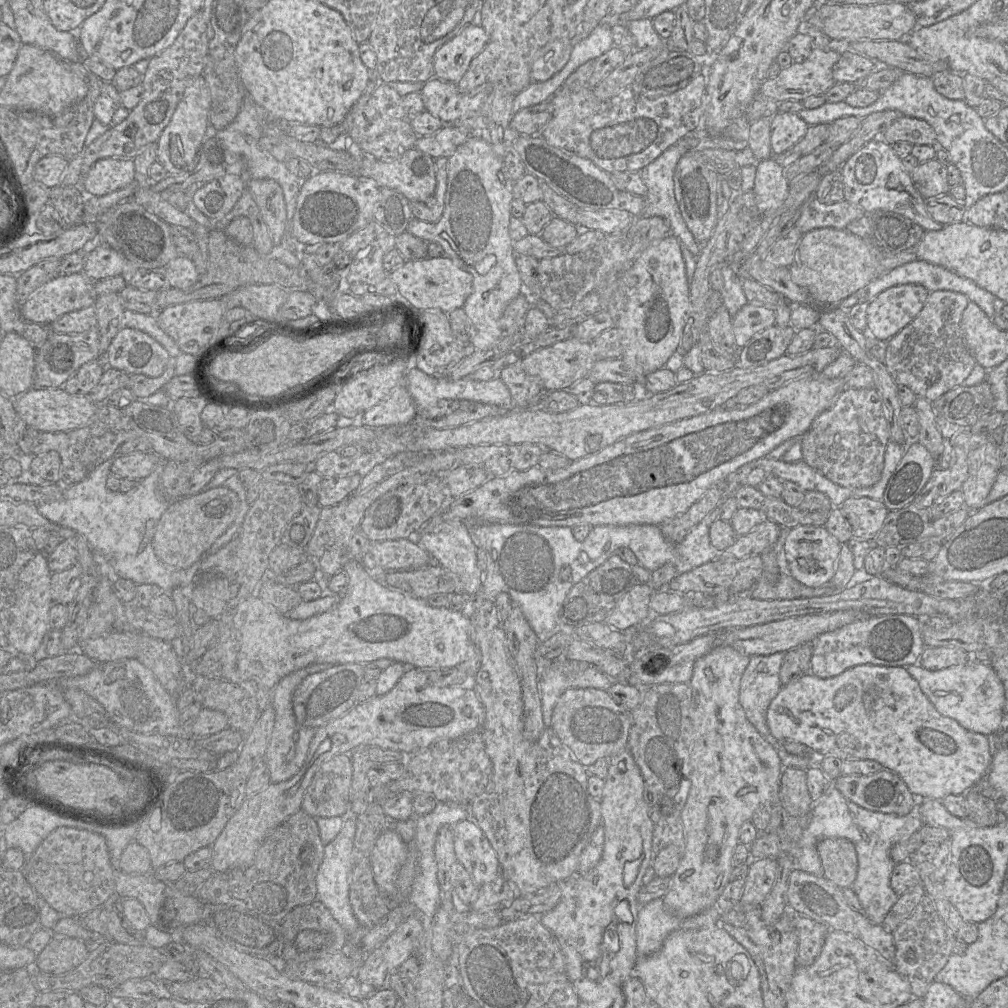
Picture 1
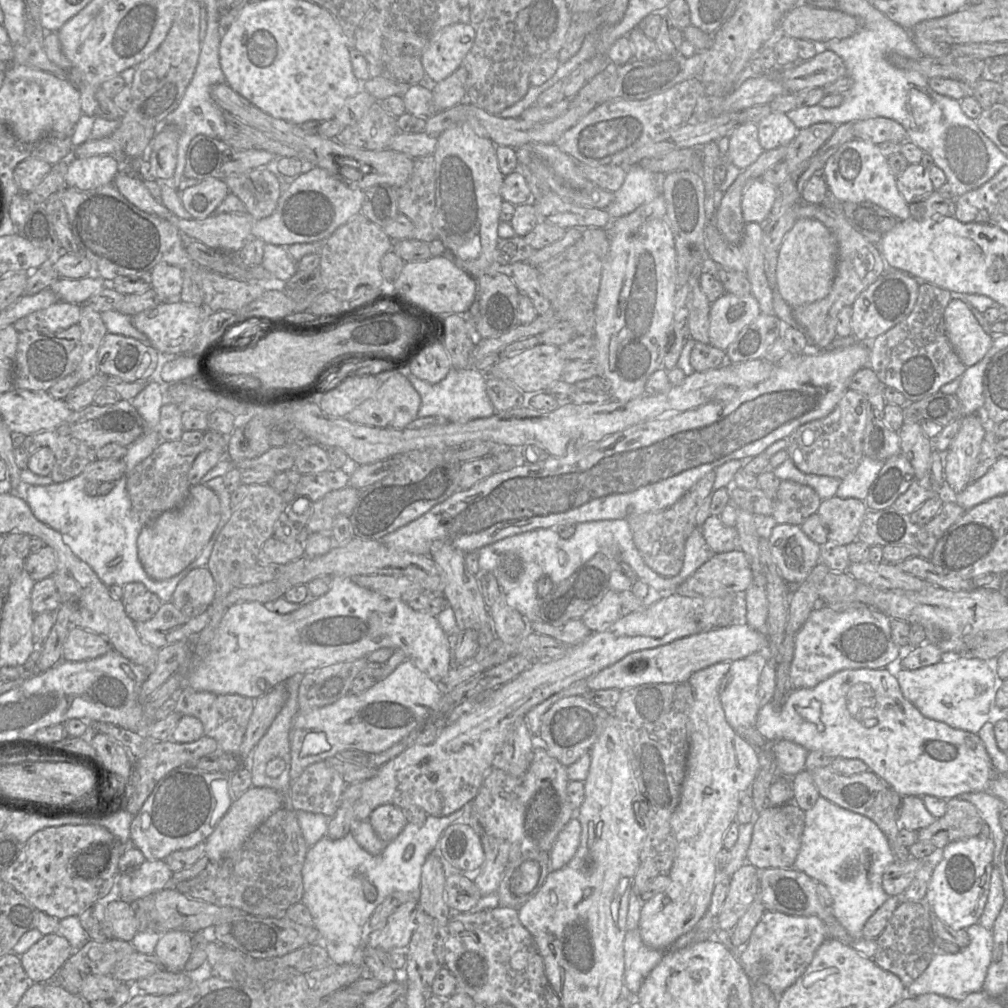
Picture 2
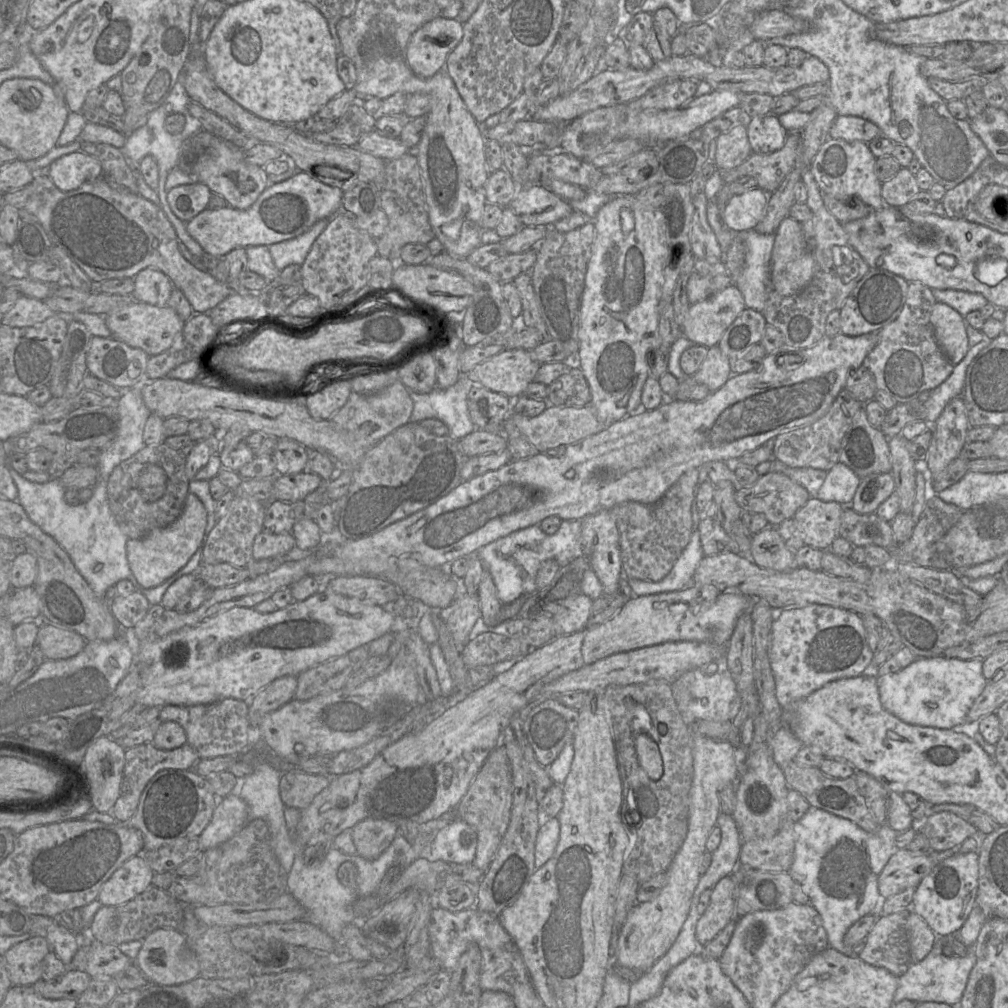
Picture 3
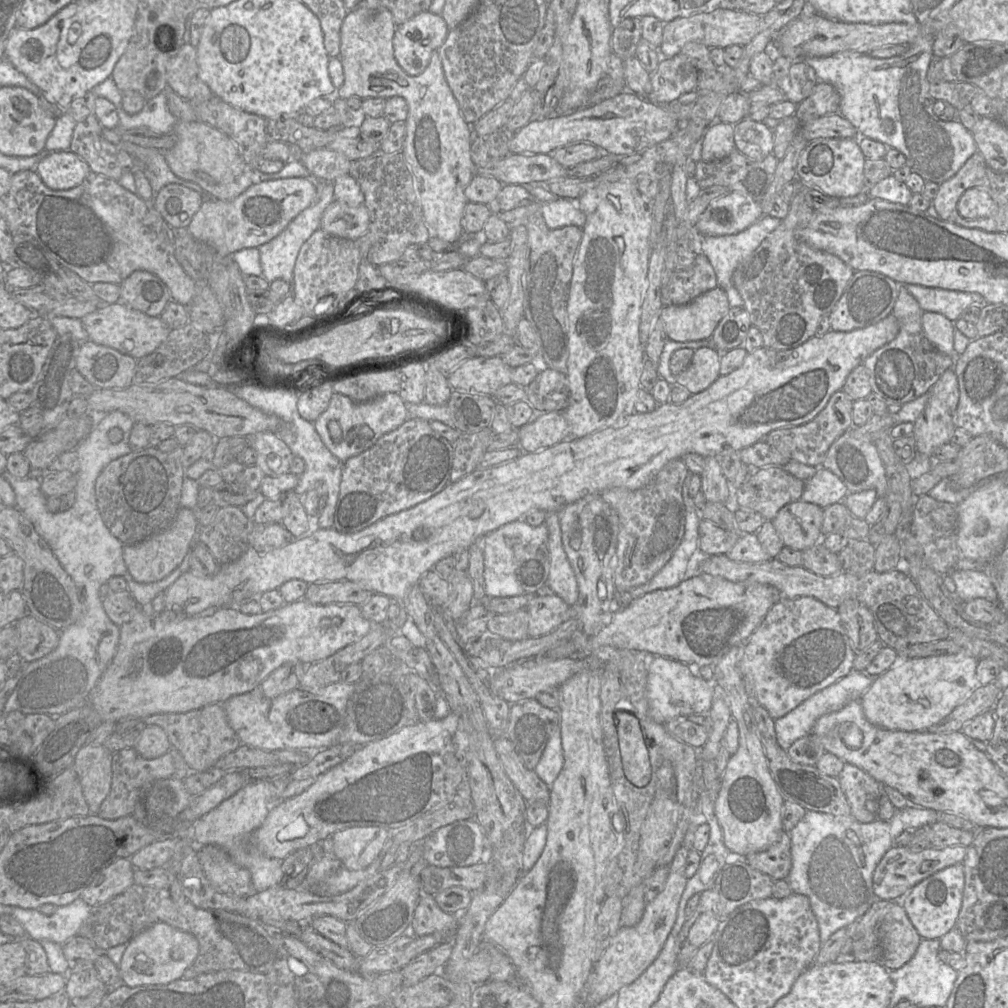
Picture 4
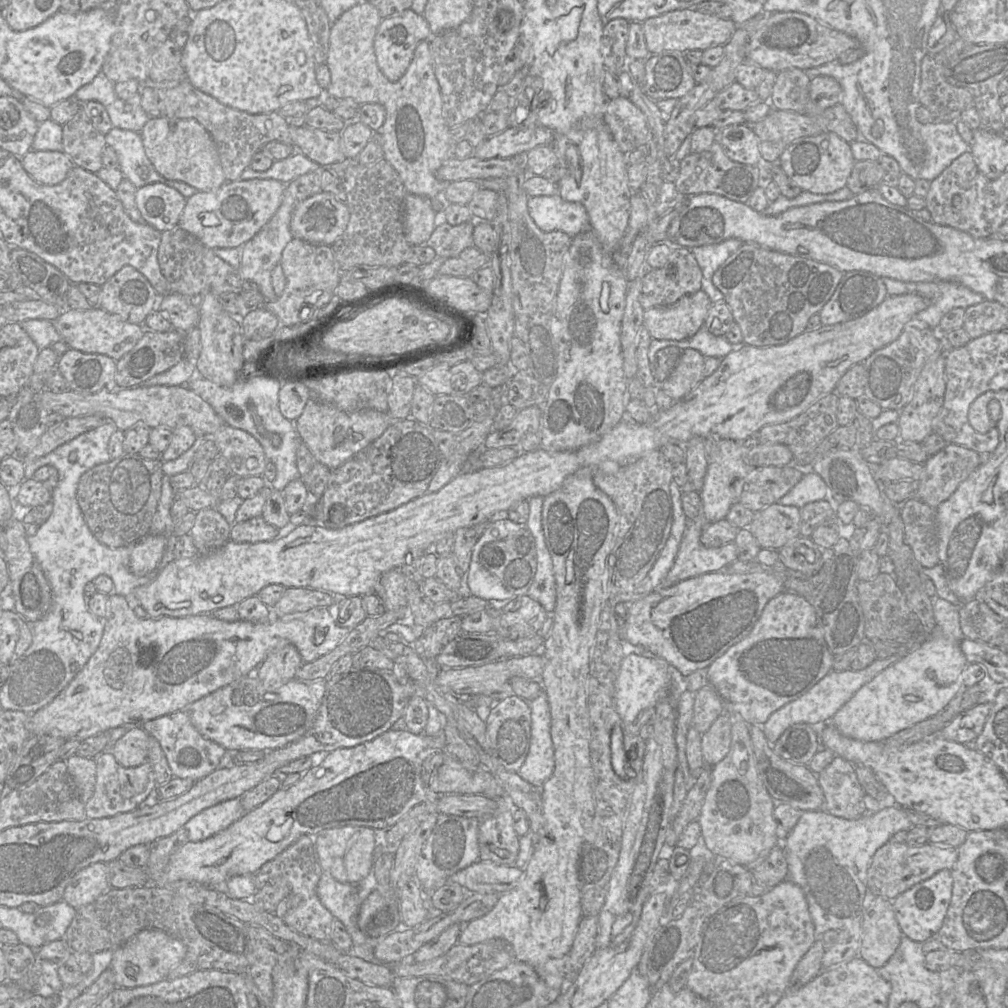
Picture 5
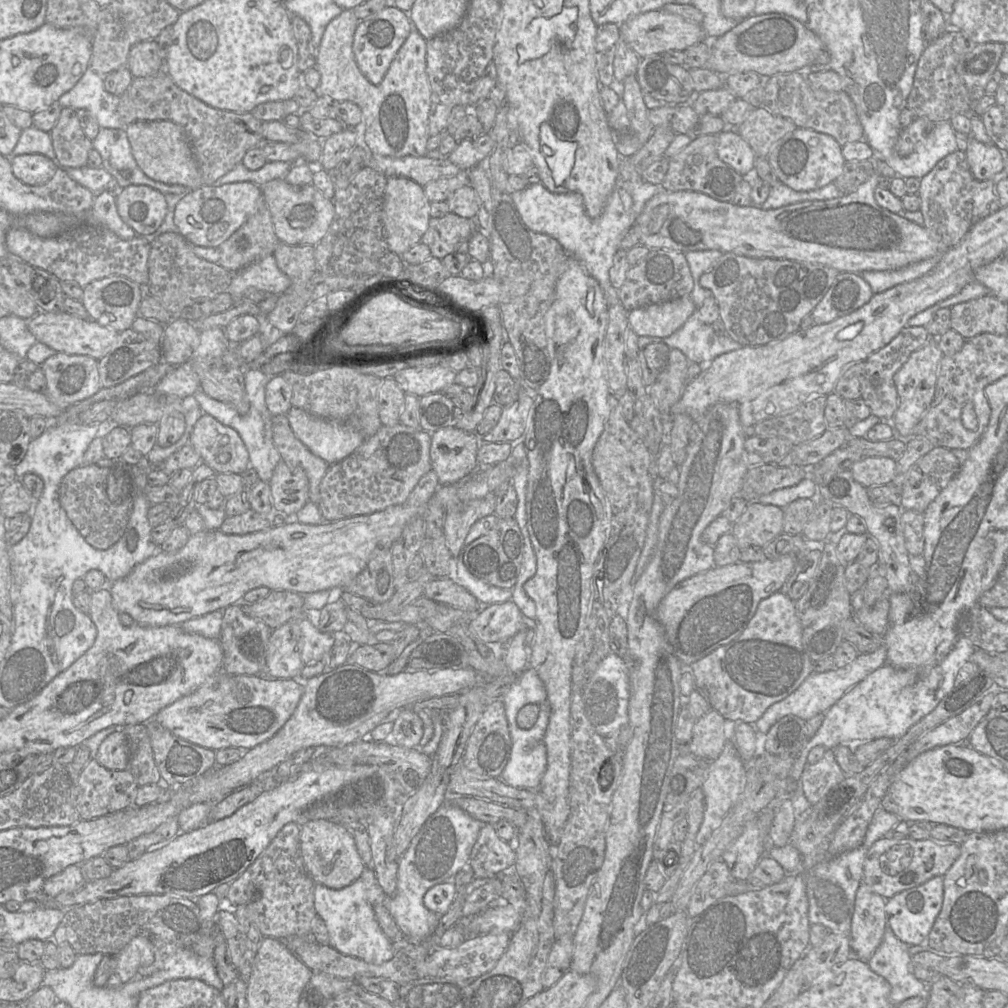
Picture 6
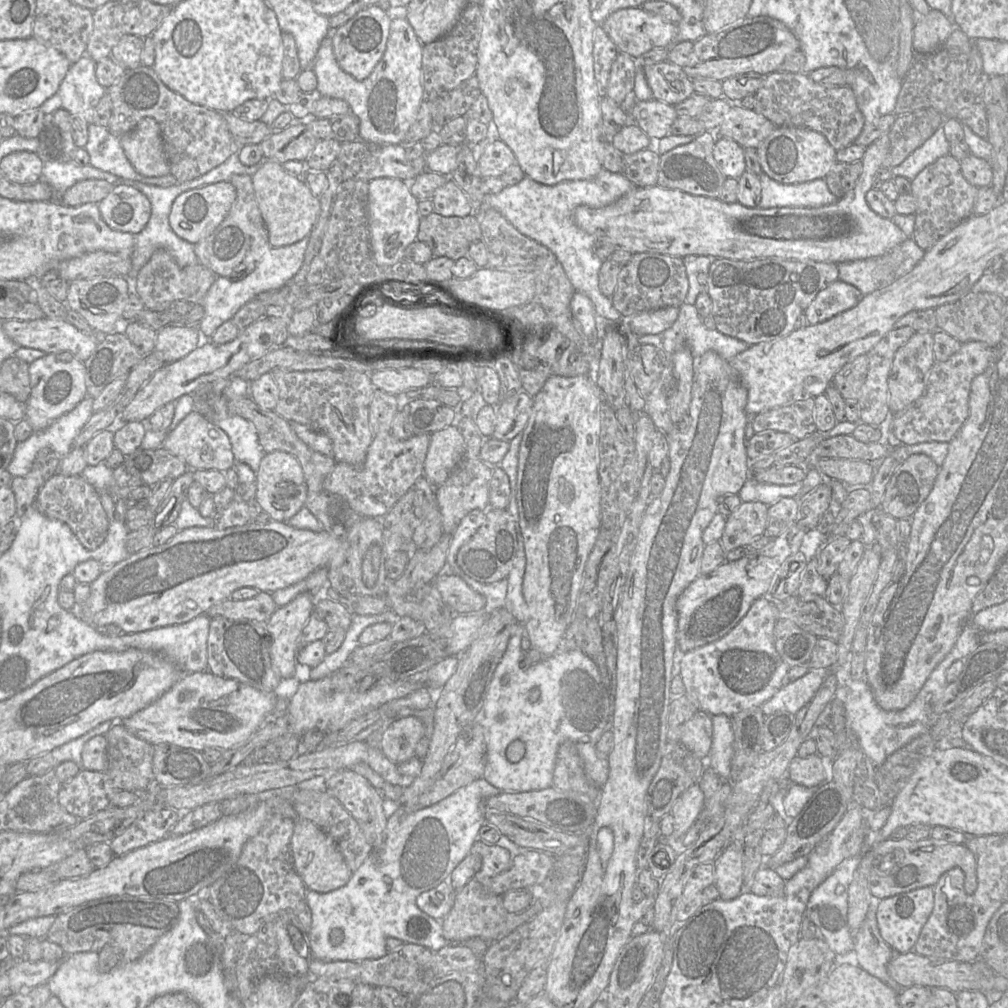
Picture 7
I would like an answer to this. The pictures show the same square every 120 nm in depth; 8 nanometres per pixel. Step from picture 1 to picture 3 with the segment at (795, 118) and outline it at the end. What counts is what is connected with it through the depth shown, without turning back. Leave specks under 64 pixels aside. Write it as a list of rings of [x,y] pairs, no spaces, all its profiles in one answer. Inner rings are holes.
[[[767,114],[752,117],[746,125],[748,140],[754,154],[770,154],[783,148],[789,135],[778,116]]]

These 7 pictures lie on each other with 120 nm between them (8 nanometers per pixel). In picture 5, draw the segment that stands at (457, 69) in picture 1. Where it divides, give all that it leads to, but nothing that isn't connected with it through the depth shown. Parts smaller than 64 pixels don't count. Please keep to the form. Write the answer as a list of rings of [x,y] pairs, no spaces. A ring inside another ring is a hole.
[[[411,9],[383,18],[374,38],[374,50],[379,69],[390,81],[400,79],[412,61],[417,44],[420,41],[429,40],[432,36],[424,16]]]

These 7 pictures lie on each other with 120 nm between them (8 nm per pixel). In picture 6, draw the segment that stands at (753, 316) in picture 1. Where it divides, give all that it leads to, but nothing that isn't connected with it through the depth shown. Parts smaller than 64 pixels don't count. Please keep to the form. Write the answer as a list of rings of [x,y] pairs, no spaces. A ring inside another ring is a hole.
[[[690,295],[628,312],[628,324],[639,337],[668,337],[697,310]]]

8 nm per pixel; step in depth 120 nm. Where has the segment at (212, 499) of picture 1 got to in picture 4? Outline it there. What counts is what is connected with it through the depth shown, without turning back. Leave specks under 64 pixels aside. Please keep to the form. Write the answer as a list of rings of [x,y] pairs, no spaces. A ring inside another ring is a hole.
[[[180,508],[172,524],[162,532],[136,544],[123,547],[123,558],[132,578],[140,583],[160,581],[174,571],[193,548],[196,541],[198,521],[190,508]]]

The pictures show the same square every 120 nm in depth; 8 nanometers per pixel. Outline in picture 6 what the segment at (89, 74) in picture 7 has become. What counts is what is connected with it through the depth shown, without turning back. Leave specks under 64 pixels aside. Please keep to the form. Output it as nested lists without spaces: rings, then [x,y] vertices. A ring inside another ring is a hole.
[[[90,67],[76,85],[58,99],[63,108],[88,110],[101,128],[125,130],[127,125],[121,120],[117,110],[119,101],[120,96],[107,92],[104,78]]]

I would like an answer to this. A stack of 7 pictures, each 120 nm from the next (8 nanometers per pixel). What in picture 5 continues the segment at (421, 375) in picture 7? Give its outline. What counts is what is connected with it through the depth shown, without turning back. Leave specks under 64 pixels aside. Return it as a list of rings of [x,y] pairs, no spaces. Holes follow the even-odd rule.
[[[460,361],[454,365],[440,364],[415,379],[435,396],[466,396],[482,383],[482,373],[470,361]]]

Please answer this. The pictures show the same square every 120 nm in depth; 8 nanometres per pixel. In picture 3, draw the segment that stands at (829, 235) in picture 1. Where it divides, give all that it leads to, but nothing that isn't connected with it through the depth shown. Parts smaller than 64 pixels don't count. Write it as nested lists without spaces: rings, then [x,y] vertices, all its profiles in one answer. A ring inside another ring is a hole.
[[[785,218],[775,233],[771,257],[771,280],[781,296],[801,292],[812,280],[815,259],[810,251],[801,223]]]

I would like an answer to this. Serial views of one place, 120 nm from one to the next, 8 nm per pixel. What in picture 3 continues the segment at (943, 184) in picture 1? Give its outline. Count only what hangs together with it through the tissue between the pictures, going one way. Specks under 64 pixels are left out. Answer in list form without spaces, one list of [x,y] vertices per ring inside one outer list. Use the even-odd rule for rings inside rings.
[[[901,168],[891,180],[882,183],[881,196],[888,206],[904,207],[920,191],[916,176]]]

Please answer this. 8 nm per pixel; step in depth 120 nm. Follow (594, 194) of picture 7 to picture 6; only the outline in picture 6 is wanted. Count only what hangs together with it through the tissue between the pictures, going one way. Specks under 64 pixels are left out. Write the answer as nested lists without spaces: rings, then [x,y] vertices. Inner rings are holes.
[[[619,177],[603,212],[597,218],[588,216],[580,193],[553,193],[540,182],[529,184],[525,189],[512,193],[511,197],[523,223],[534,232],[556,239],[567,254],[577,259],[586,272],[597,280],[608,306],[613,306],[620,303],[617,290],[609,279],[614,255],[646,203],[662,191],[666,191],[662,184],[633,183]]]

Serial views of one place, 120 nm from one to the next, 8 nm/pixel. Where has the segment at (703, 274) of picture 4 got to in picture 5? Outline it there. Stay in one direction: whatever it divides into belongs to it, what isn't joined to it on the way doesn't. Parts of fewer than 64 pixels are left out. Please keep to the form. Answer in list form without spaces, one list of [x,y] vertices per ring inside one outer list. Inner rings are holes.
[[[679,247],[666,263],[642,277],[639,302],[644,310],[669,306],[686,295],[701,290],[703,273],[690,249]]]

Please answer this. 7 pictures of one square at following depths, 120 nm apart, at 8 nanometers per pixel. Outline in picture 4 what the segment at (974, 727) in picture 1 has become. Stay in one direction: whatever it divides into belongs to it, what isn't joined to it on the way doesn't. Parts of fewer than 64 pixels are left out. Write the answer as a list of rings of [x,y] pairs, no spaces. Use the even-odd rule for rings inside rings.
[[[968,654],[940,655],[900,659],[900,662],[874,679],[860,698],[866,719],[874,726],[890,731],[926,731],[946,718],[981,685],[976,677],[979,660]]]

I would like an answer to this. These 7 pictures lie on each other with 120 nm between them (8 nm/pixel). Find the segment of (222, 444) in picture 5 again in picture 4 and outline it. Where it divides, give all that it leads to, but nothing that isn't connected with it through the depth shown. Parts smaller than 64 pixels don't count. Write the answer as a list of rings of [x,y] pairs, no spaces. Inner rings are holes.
[[[258,432],[251,436],[244,436],[248,439],[249,446],[256,452],[256,463],[266,476],[279,476],[289,472],[294,454],[288,445],[273,432]]]

